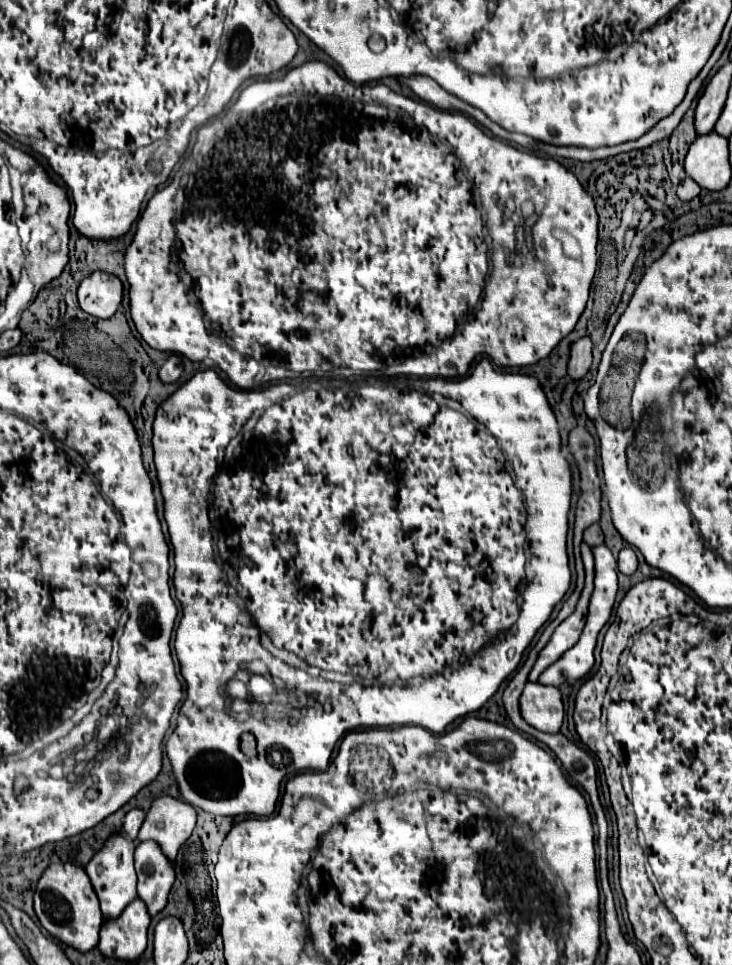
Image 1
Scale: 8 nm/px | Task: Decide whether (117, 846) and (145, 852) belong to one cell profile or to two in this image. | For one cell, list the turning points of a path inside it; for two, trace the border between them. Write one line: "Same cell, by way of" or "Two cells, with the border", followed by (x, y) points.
Two cells, with the border (138, 897), (136, 891), (138, 878), (134, 867), (134, 851), (135, 848), (140, 844), (140, 842)

